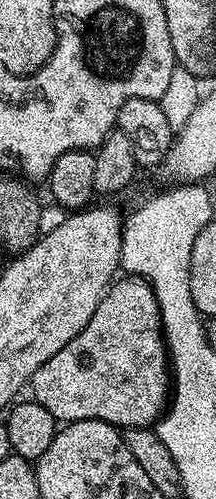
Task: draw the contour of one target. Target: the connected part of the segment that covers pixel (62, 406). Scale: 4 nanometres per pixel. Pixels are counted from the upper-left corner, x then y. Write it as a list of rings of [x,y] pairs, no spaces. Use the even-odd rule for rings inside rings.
[[[122,276],[100,300],[92,320],[84,324],[80,336],[72,336],[52,360],[35,372],[28,383],[34,389],[33,401],[39,402],[59,423],[100,420],[119,428],[153,427],[162,417],[172,394],[172,375],[168,361],[166,337],[162,334],[162,317],[154,289],[141,276]]]

